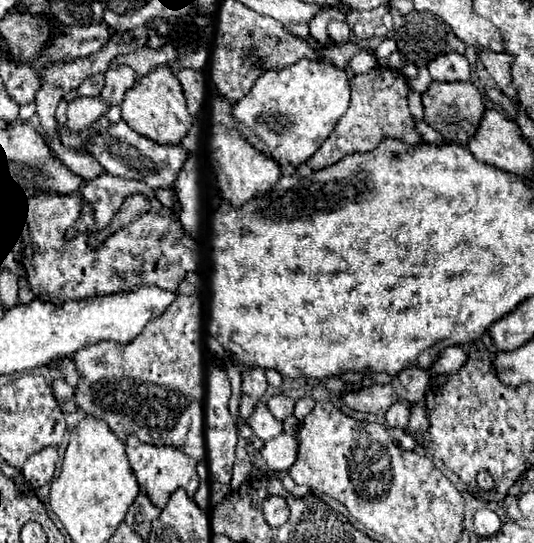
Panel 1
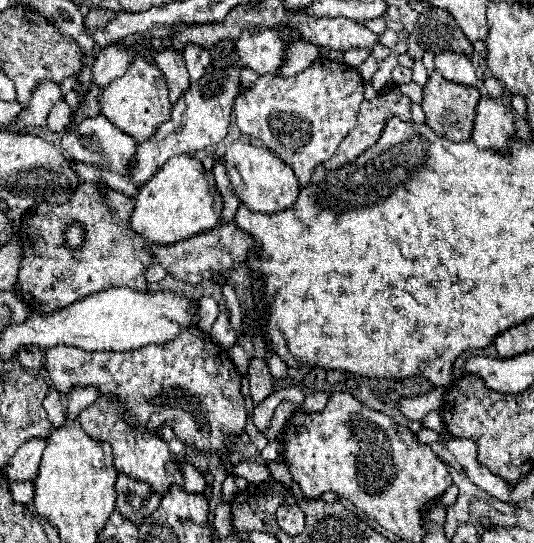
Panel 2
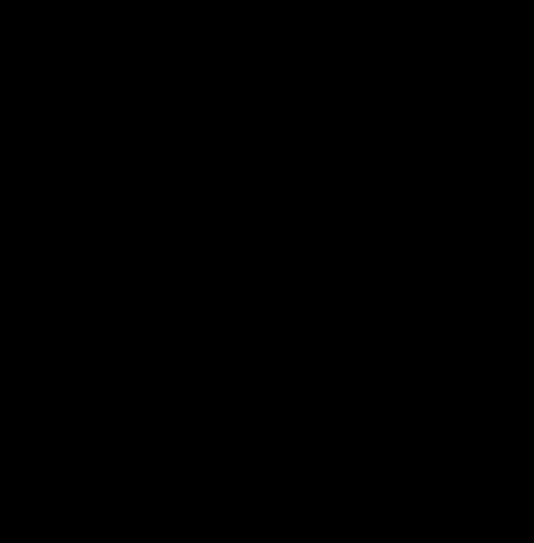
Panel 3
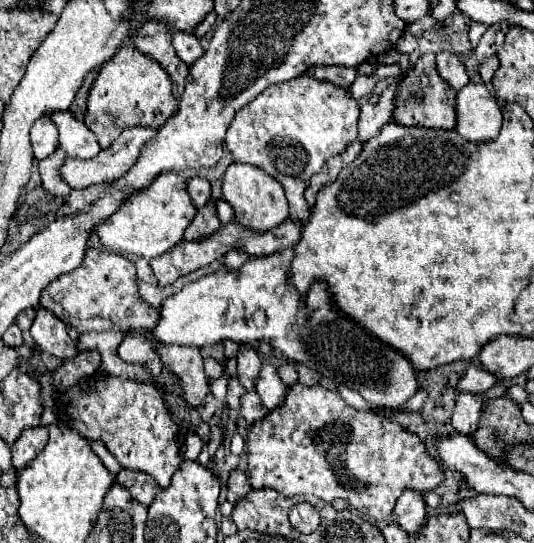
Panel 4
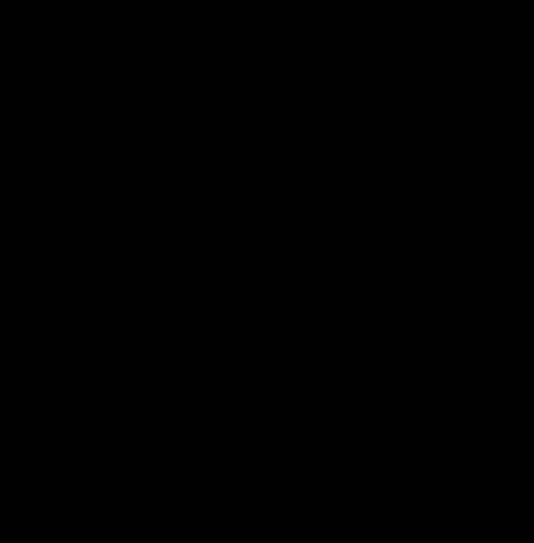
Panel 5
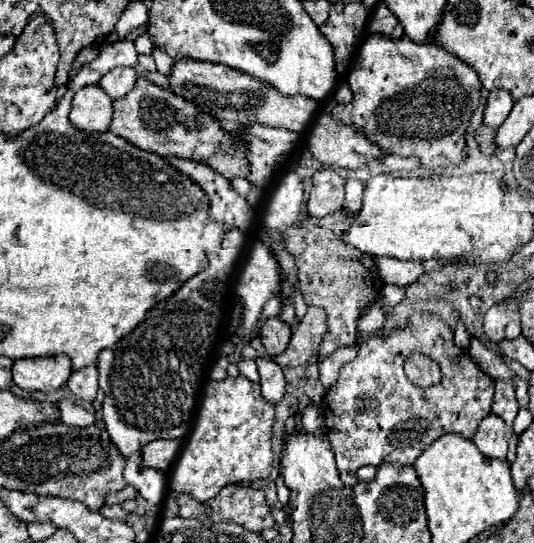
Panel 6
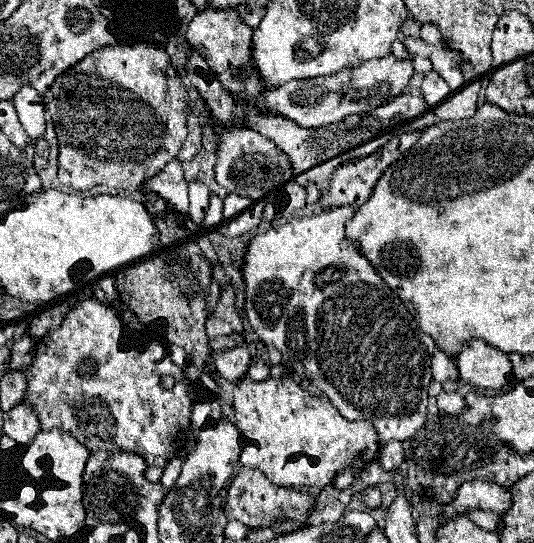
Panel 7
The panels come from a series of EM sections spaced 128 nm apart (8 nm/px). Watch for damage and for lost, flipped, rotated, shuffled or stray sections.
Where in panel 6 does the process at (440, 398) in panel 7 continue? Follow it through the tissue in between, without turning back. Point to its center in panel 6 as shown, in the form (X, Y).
(72, 414)

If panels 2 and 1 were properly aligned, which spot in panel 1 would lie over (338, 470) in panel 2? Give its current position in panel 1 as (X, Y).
(328, 470)

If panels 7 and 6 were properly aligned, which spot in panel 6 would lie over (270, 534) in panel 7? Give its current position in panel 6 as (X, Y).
(239, 533)

